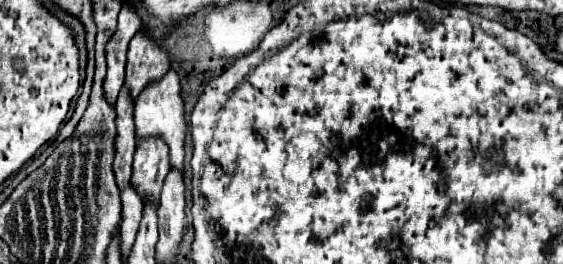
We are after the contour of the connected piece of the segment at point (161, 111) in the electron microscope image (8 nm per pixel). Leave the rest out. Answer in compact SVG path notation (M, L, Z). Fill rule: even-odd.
M170 68L162 78L152 80L136 98L136 140L142 136L162 136L164 142L170 146L170 164L180 166L184 162L184 136L186 136L186 112L184 112L184 100L182 100L182 86L180 76Z

